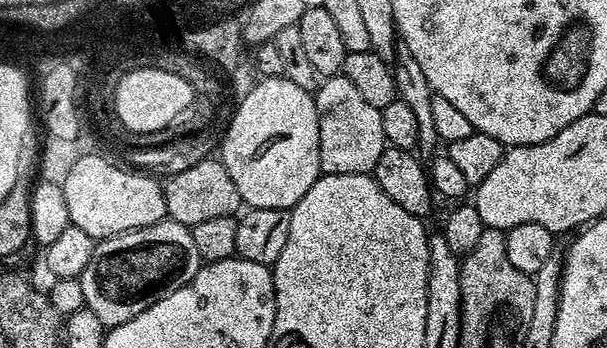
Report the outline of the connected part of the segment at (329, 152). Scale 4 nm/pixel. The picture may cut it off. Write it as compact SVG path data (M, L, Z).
M342 74L338 76L328 76L318 85L314 93L315 109L319 118L319 167L328 176L333 174L361 174L362 172L374 173L377 162L381 158L383 149L388 147L385 138L385 130L381 130L381 111L378 108L369 106L365 98L361 98L361 93L349 78Z

